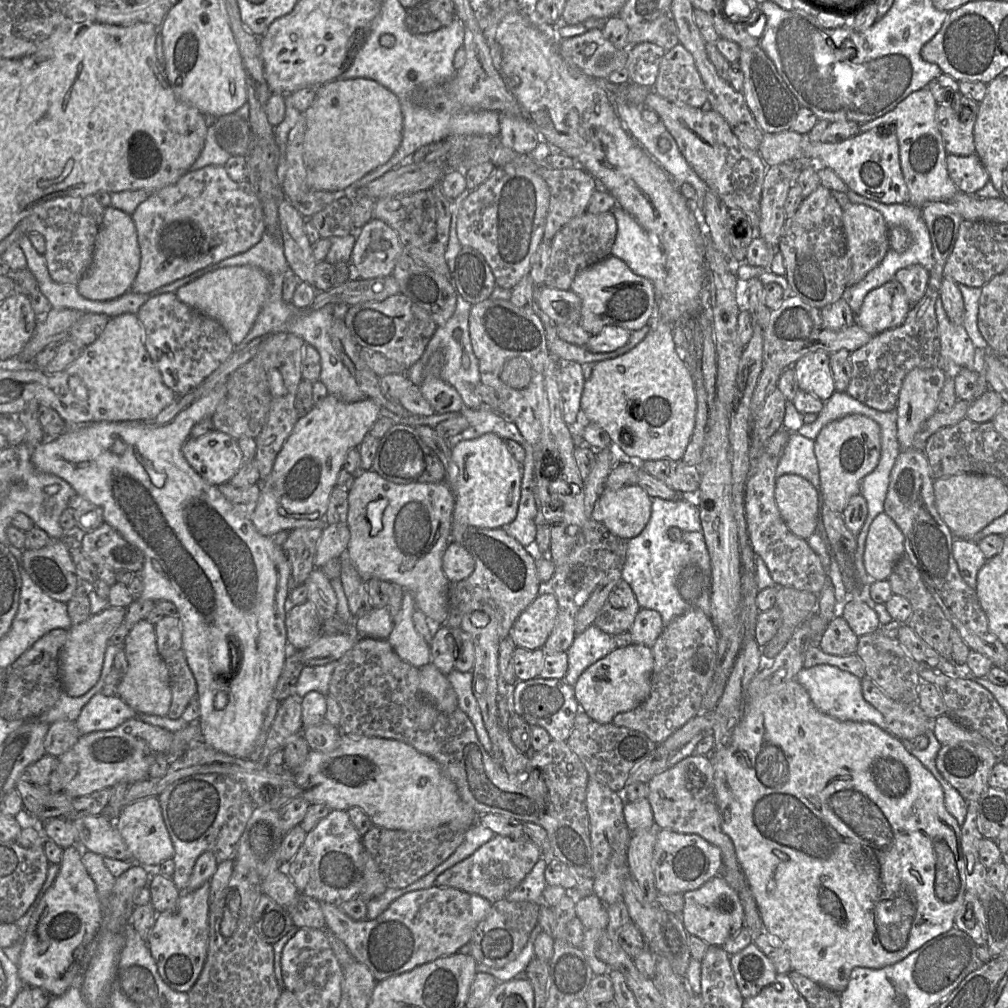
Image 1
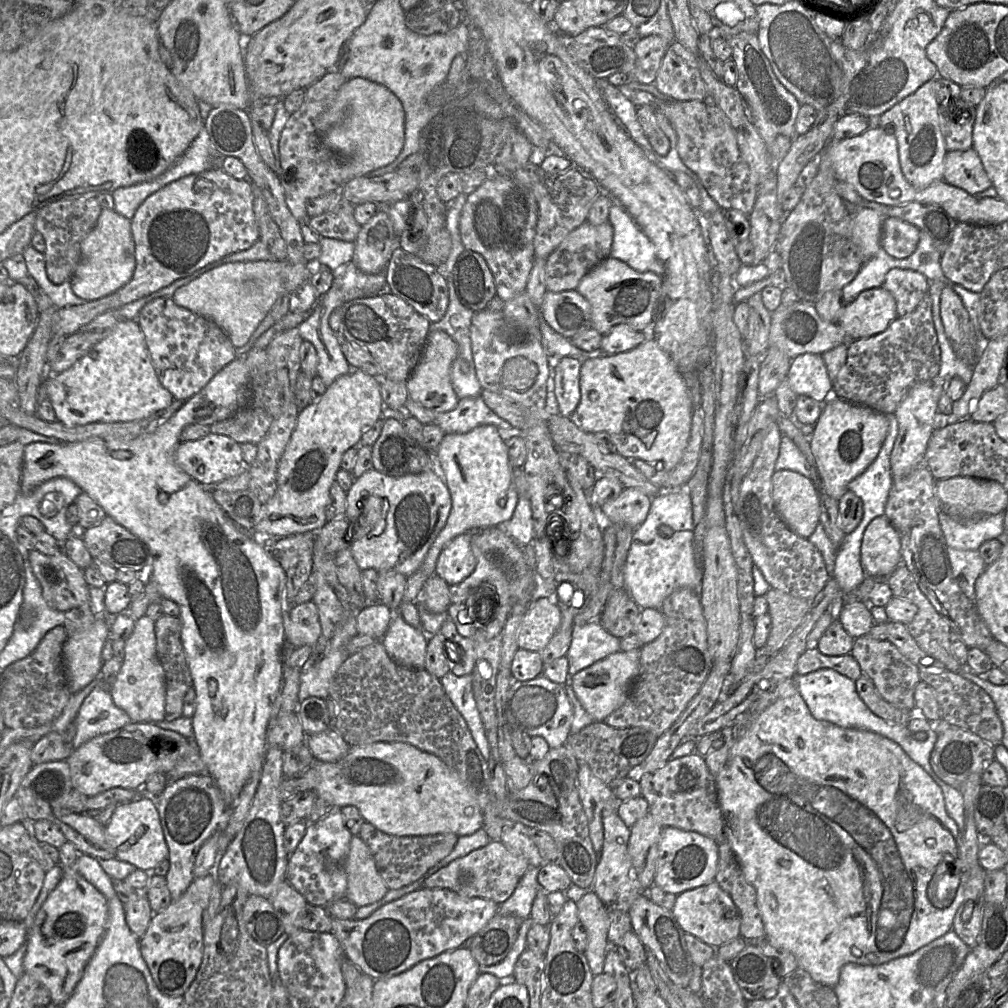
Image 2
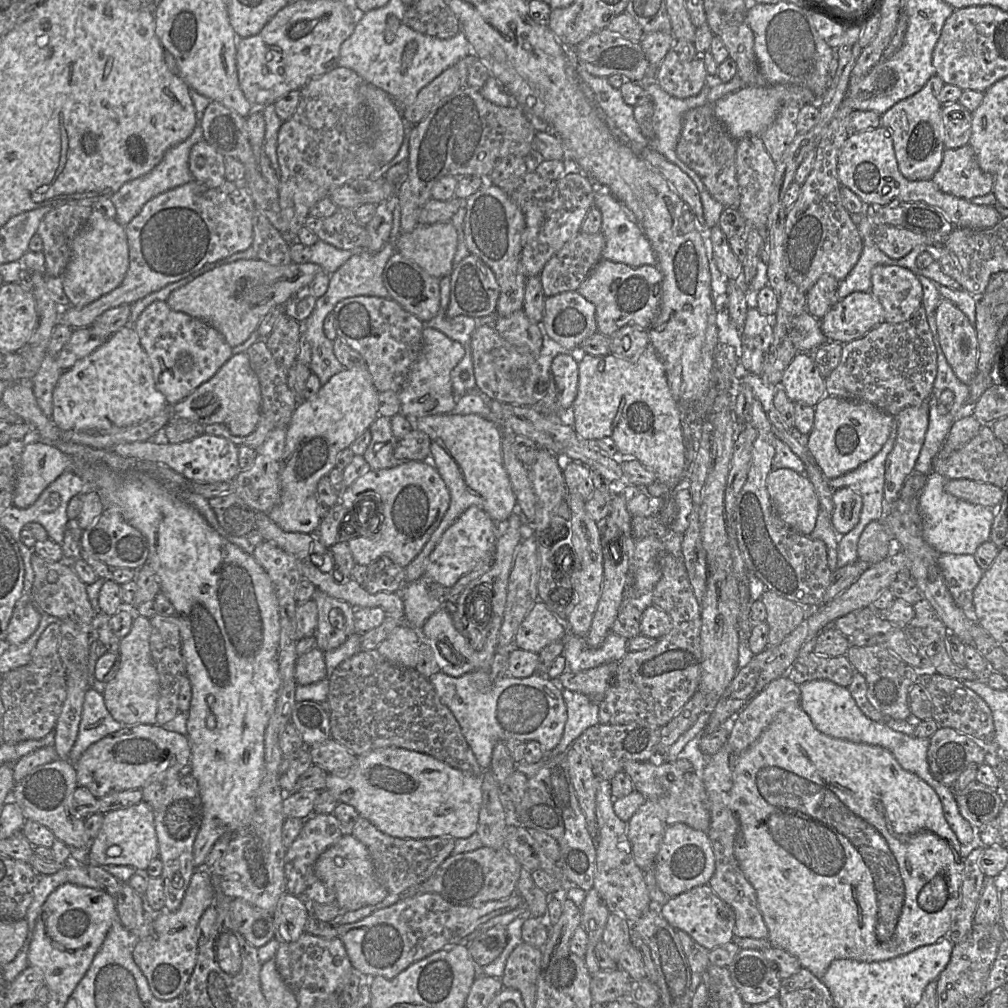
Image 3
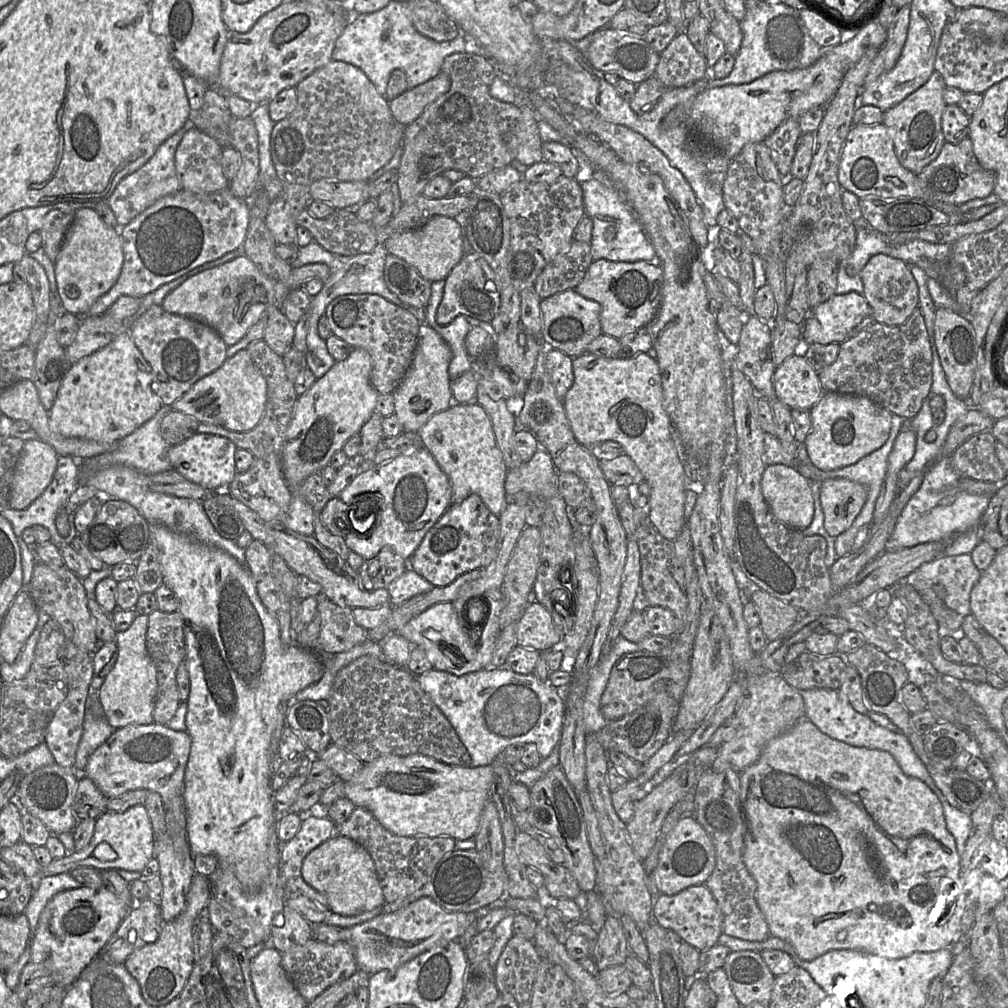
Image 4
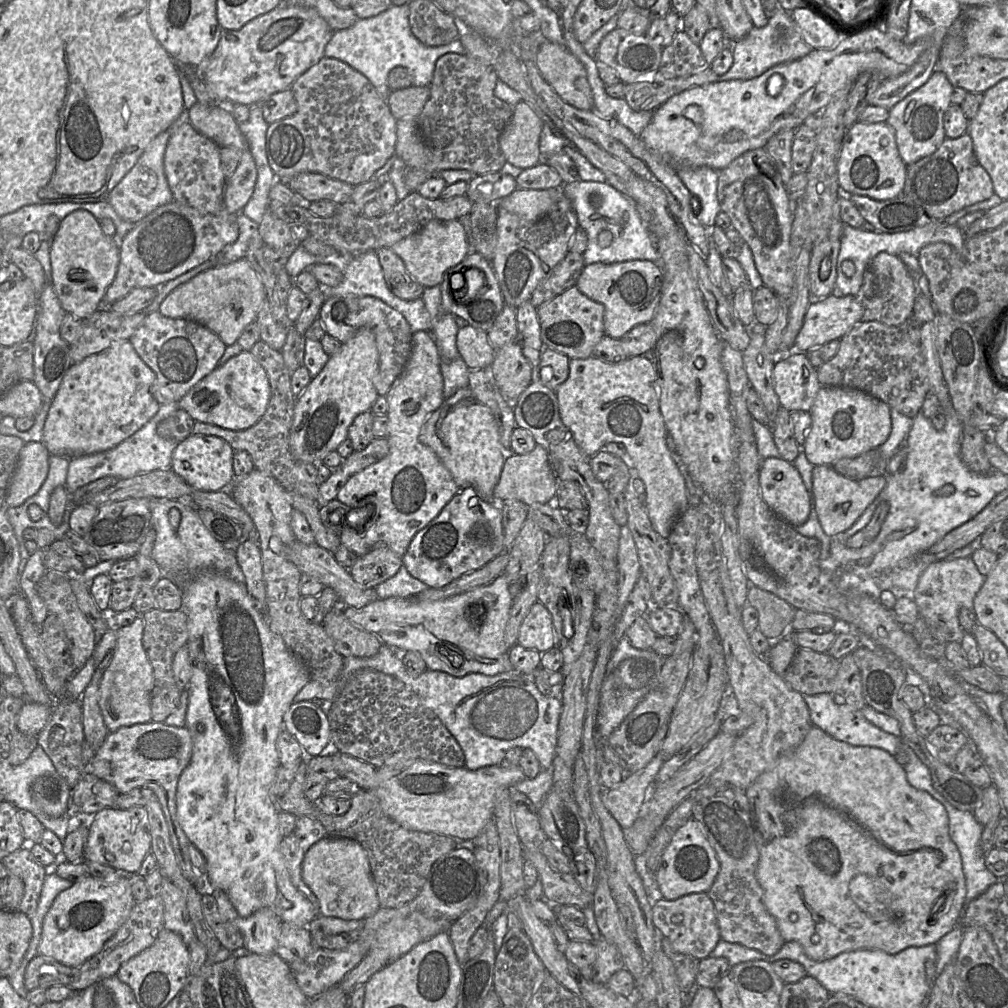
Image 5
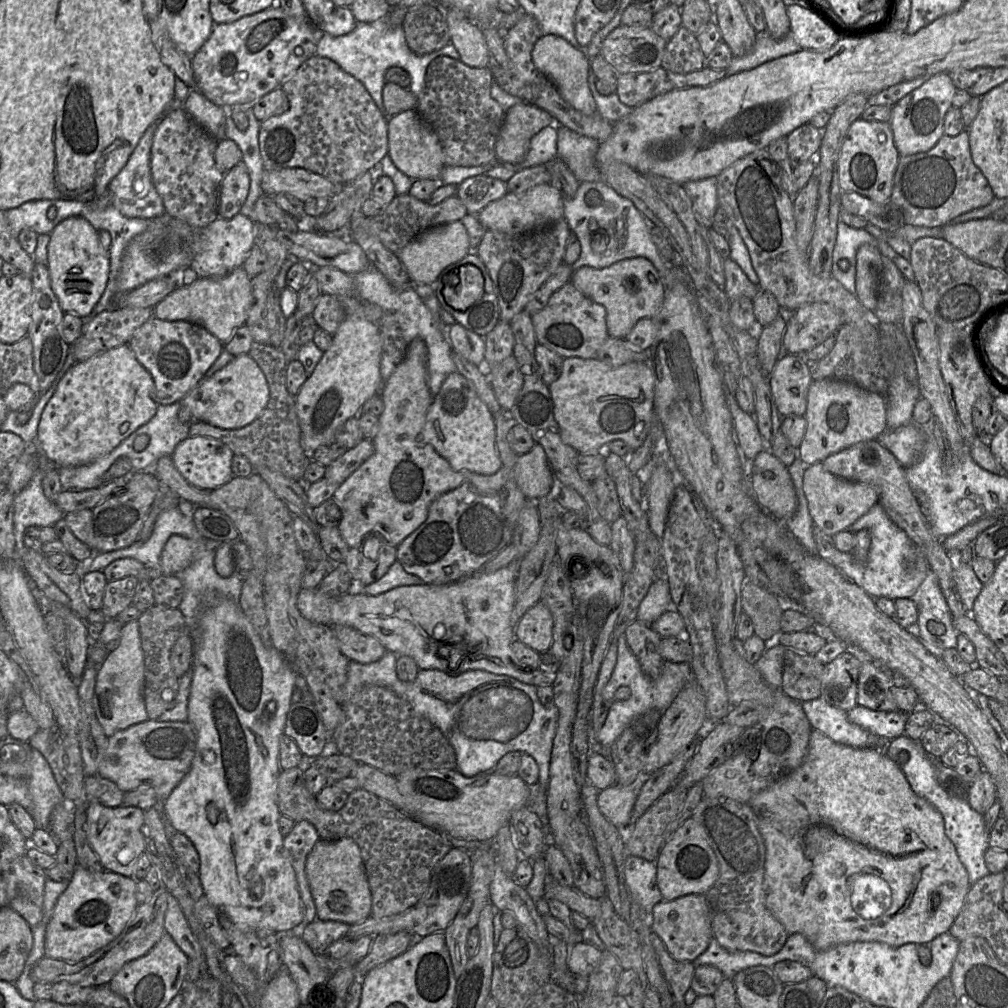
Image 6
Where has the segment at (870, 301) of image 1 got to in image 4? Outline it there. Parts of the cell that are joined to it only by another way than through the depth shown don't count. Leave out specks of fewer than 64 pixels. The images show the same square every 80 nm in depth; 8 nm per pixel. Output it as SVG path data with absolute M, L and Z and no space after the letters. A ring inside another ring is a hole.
M857 292L835 294L827 301L810 310L804 322L802 340L807 344L841 344L872 322L875 322L872 311L863 294Z

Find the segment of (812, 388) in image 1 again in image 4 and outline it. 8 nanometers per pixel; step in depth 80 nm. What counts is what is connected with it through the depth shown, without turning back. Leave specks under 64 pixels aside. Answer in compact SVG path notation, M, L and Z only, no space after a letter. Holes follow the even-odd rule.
M803 355L786 358L774 372L777 399L790 408L811 409L821 398L824 389L818 372Z

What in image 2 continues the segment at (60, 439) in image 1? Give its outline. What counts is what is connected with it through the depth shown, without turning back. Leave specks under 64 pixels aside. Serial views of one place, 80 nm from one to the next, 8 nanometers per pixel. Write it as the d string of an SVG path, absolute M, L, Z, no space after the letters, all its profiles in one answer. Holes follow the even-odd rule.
M236 357L232 362L230 362L228 365L226 365L224 368L222 368L215 376L195 395L193 395L190 399L186 400L183 405L178 409L178 411L168 420L166 421L162 426L160 426L158 429L156 429L154 432L149 433L149 434L144 434L141 435L135 439L129 440L129 441L121 441L118 439L101 439L101 438L90 438L86 441L82 442L74 442L74 443L58 443L58 444L49 444L49 443L44 443L44 442L34 442L31 444L28 444L25 446L24 449L24 459L23 459L23 466L22 466L22 475L21 475L21 483L20 483L20 492L22 494L28 495L33 492L33 490L41 485L42 483L49 481L53 478L59 478L59 477L65 477L73 481L77 486L81 488L81 490L88 494L99 506L102 507L102 509L105 511L106 515L114 519L118 524L121 526L125 527L127 530L132 532L134 535L136 535L138 538L140 538L148 547L149 553L151 555L151 565L149 569L146 571L145 574L140 574L140 576L146 576L146 578L151 579L153 582L156 583L162 597L168 598L172 601L174 601L178 607L179 607L179 618L181 621L181 643L183 646L183 650L185 653L186 657L186 662L190 670L190 674L193 680L193 687L195 689L196 693L196 700L195 700L195 712L194 715L192 716L192 726L193 726L193 739L196 742L199 751L200 751L200 756L204 764L206 765L207 772L208 774L214 779L217 787L219 788L224 800L231 805L232 802L238 797L240 792L242 791L245 783L248 781L249 777L251 776L252 772L254 770L261 770L262 765L264 764L264 756L267 751L267 729L268 729L268 724L269 720L273 711L273 706L274 702L276 700L278 691L280 689L281 685L281 679L282 679L282 655L284 652L285 644L286 644L286 638L285 638L285 633L284 633L284 625L283 625L283 606L284 606L284 592L286 591L286 573L284 569L281 567L279 562L273 558L273 556L270 554L268 549L264 544L261 542L257 542L251 532L246 532L243 529L241 529L224 511L223 509L218 505L218 503L214 500L212 492L213 488L211 486L202 486L199 484L195 479L193 479L191 476L189 476L187 473L185 473L182 469L178 467L178 465L175 462L175 452L177 446L181 443L180 441L180 435L182 430L192 424L201 424L201 425L207 425L210 426L216 422L221 422L224 421L228 418L230 418L232 415L234 415L237 410L239 410L242 406L245 406L248 404L250 401L250 375L249 371L247 368L247 365L245 363L245 357Z

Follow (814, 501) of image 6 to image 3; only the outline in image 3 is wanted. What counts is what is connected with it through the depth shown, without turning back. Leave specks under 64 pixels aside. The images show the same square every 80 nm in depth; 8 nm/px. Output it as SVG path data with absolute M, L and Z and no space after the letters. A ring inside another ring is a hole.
M843 487L833 491L832 500L834 509L830 516L831 525L838 535L844 535L859 522L862 497L852 488Z

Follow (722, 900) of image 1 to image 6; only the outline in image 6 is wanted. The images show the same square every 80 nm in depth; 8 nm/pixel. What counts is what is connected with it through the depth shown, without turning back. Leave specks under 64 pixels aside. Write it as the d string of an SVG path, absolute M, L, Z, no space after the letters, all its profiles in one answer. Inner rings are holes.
M686 895L673 901L661 901L652 911L652 929L677 961L692 962L703 954L713 939L711 908L706 895Z

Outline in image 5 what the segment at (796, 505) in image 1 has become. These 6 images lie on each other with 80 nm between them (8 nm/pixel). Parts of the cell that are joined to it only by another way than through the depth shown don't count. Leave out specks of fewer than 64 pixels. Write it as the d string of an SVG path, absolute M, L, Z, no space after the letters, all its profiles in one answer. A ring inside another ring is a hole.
M781 457L764 459L759 482L764 501L777 516L794 527L807 521L811 497L793 463Z

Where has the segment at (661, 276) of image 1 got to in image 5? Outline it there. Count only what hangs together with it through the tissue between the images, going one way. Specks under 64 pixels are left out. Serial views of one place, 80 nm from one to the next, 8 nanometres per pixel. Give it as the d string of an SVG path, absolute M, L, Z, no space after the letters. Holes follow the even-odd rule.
M583 181L563 184L563 194L570 200L576 213L578 227L582 228L588 238L587 247L583 253L584 264L592 263L612 264L630 260L659 261L659 254L654 240L644 224L637 204L610 184L605 182ZM591 196L599 197L599 203L594 206L590 202ZM608 230L613 235L612 243L602 248L598 244L598 235L601 231Z

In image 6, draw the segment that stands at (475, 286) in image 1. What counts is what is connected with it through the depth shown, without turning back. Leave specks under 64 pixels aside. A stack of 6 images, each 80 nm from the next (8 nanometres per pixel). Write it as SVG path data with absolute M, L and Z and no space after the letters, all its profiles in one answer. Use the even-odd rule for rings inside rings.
M469 252L464 258L442 270L433 286L433 291L443 310L451 314L455 321L464 328L485 337L499 321L499 304L494 285L489 272L475 252ZM471 264L476 266L484 278L484 291L482 297L465 311L458 311L449 306L443 296L444 277L461 265Z

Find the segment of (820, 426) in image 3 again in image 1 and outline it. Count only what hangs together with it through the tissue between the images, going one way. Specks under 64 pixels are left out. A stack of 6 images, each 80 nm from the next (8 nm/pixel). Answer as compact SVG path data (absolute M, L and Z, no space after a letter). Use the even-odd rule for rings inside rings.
M851 414L825 425L814 442L824 502L831 510L842 513L849 499L860 494L863 477L872 472L879 462L880 427L871 418Z

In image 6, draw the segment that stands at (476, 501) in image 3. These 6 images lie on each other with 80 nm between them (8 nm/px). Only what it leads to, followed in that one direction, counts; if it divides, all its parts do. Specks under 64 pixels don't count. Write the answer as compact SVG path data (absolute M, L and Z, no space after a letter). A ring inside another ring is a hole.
M458 371L449 374L443 381L438 393L434 395L426 413L421 438L431 444L456 471L468 470L480 475L492 475L502 466L496 447L493 416L478 397L472 383Z

